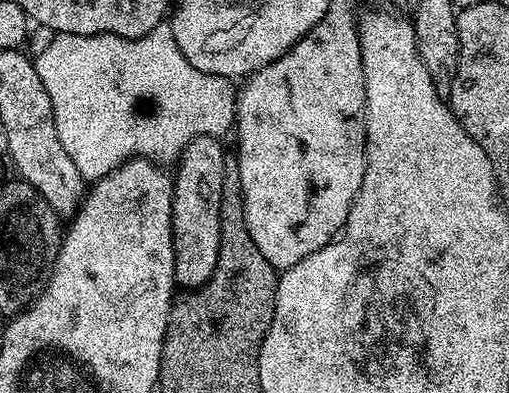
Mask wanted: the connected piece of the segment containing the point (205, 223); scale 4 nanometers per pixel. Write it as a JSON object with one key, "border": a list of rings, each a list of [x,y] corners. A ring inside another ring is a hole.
{"border":[[[200,135],[198,138],[192,139],[192,141],[183,147],[182,155],[177,159],[176,166],[178,171],[173,171],[172,177],[174,180],[174,195],[172,196],[172,232],[174,233],[174,281],[183,291],[189,292],[191,290],[199,290],[205,282],[212,276],[212,272],[216,272],[216,260],[220,256],[220,196],[222,195],[222,189],[224,188],[224,176],[228,169],[228,163],[226,163],[226,154],[222,151],[222,146],[215,135]]]}

